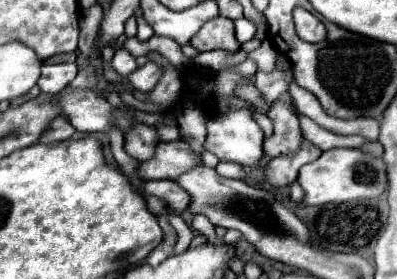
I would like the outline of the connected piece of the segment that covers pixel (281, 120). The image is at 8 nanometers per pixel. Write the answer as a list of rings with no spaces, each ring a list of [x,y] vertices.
[[[285,92],[285,94],[281,94],[279,100],[273,102],[273,106],[267,114],[275,126],[273,136],[269,140],[265,140],[265,146],[263,146],[263,152],[269,158],[281,156],[281,154],[293,154],[301,146],[303,134],[301,134],[299,118],[293,114],[291,106],[293,106],[293,100]]]

